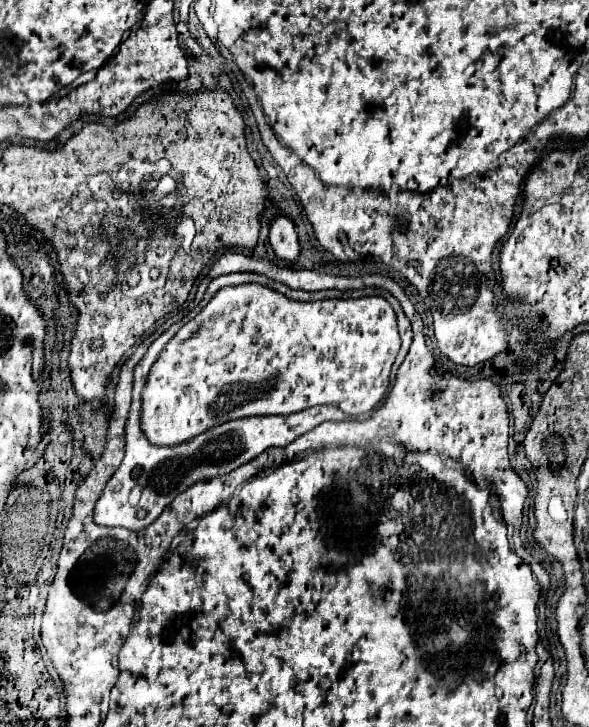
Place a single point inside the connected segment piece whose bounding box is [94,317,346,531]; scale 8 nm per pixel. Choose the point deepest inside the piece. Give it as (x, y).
(150, 476)

